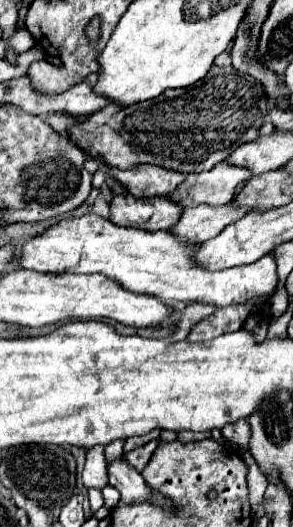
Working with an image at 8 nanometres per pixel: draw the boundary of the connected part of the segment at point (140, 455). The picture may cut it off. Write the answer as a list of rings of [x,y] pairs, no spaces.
[[[152,441],[152,443],[146,443],[144,447],[134,449],[132,453],[126,453],[126,455],[124,455],[124,461],[126,461],[128,465],[132,465],[136,471],[142,471],[142,469],[146,467],[152,451],[156,449],[156,445],[158,445],[158,441]]]

